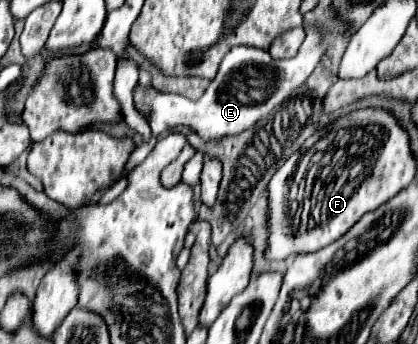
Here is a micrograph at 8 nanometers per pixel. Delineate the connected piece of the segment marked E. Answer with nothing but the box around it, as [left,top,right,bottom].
[123,23,330,177]

